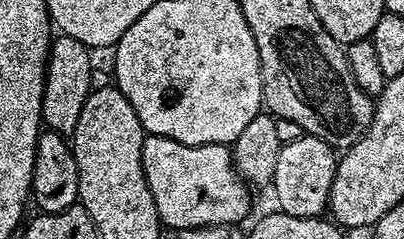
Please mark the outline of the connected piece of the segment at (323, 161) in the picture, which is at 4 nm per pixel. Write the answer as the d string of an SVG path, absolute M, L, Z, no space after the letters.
M304 134L298 141L283 144L270 184L271 190L276 190L275 206L290 217L321 218L328 211L328 198L334 185L337 162L337 152L325 139Z

